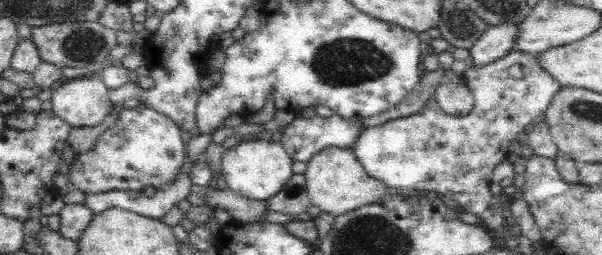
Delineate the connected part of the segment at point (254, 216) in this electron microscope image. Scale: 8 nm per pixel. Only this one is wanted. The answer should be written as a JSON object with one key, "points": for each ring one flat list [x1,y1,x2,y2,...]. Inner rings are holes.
{"points":[[194,185,190,188,190,194,186,201,191,206,212,207,224,209,233,216,235,222,240,223,262,223,260,216,262,213,272,211,268,209,268,205,264,201,256,201,239,196,232,190,219,190,212,188,210,185,198,186]]}

